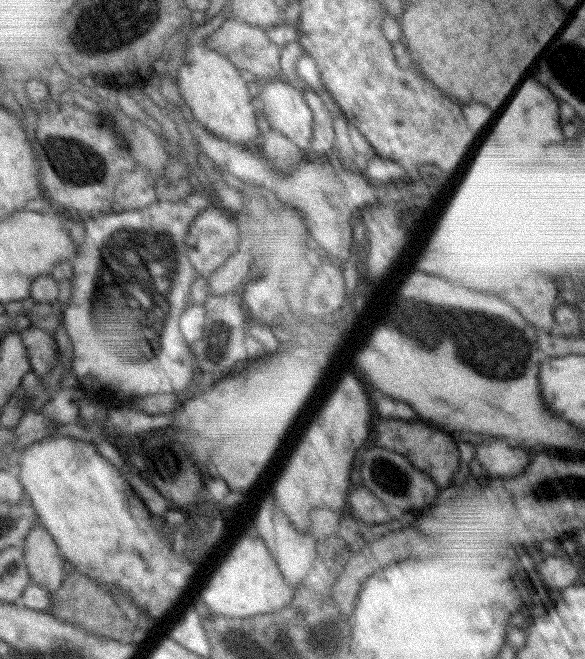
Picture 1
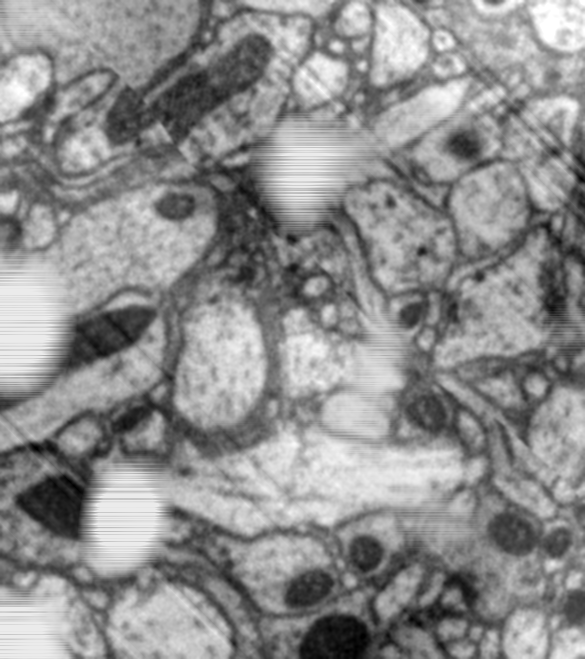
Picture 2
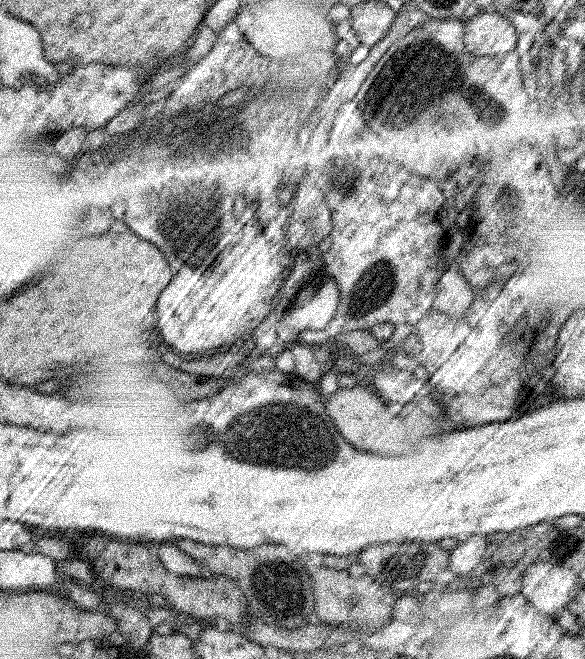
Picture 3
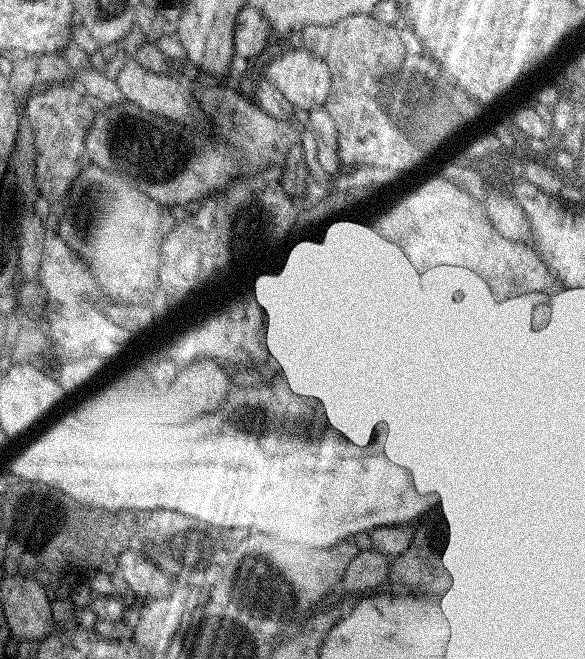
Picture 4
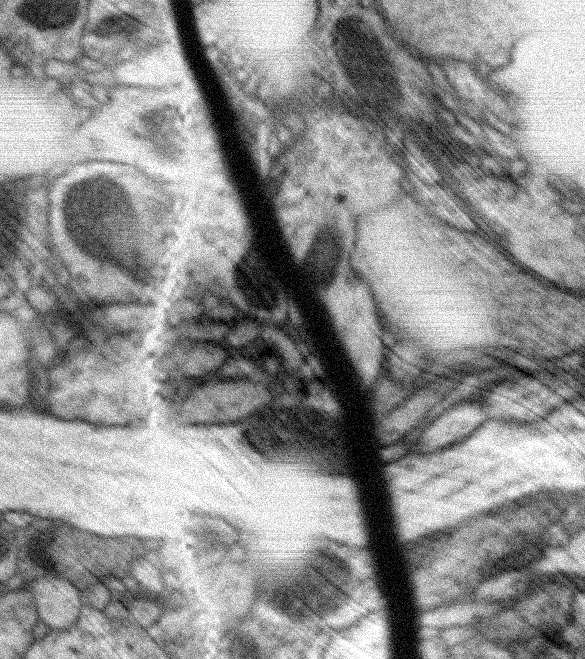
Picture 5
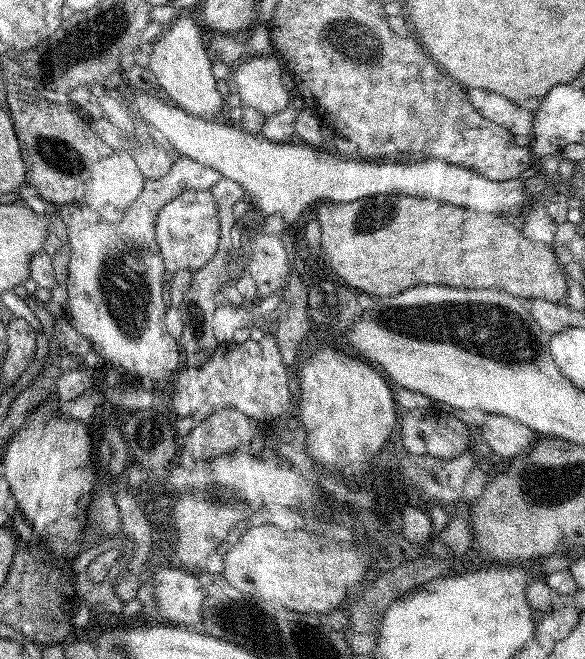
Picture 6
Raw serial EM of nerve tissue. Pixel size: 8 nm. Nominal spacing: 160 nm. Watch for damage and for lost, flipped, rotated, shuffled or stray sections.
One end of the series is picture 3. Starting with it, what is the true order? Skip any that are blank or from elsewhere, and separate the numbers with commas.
3, 5, 4, 2, 6, 1

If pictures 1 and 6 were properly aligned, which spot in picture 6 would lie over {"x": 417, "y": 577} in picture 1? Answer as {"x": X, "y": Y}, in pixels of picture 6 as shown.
{"x": 461, "y": 581}

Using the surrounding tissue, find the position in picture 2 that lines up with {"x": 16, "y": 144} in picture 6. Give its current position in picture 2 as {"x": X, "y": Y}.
{"x": 580, "y": 147}

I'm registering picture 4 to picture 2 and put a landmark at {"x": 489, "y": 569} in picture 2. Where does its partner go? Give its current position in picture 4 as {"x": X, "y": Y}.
{"x": 67, "y": 557}

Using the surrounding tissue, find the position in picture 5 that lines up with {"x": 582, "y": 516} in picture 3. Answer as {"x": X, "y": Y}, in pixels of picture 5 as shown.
{"x": 3, "y": 514}

